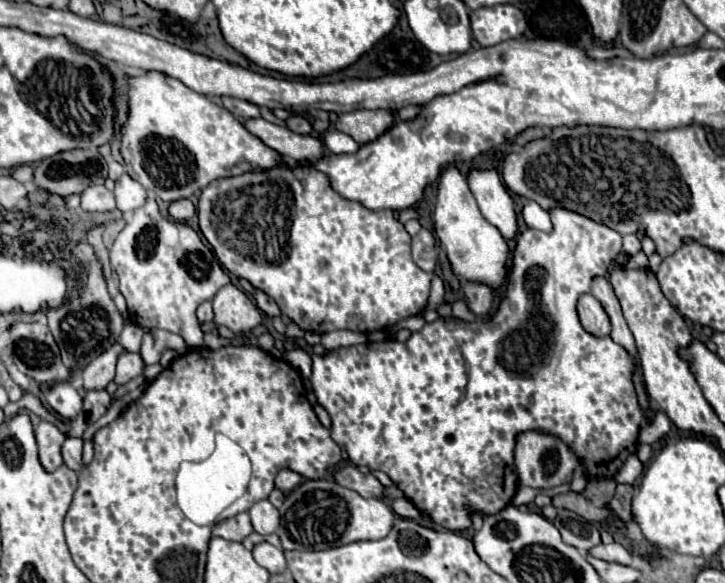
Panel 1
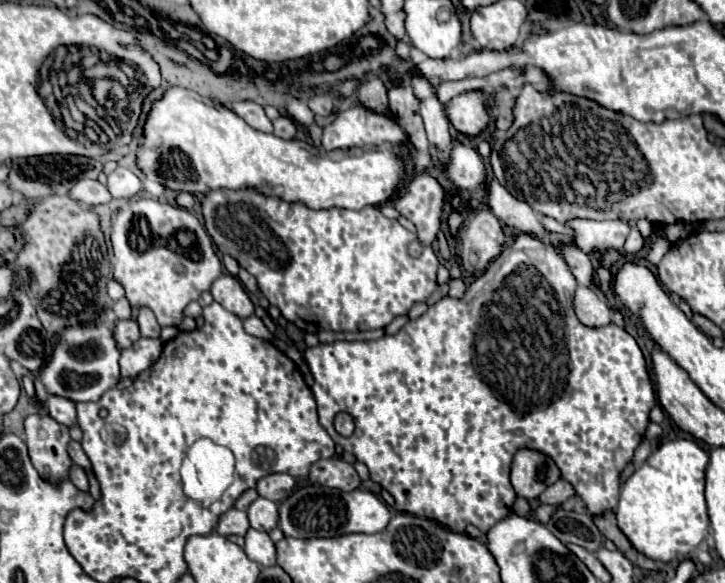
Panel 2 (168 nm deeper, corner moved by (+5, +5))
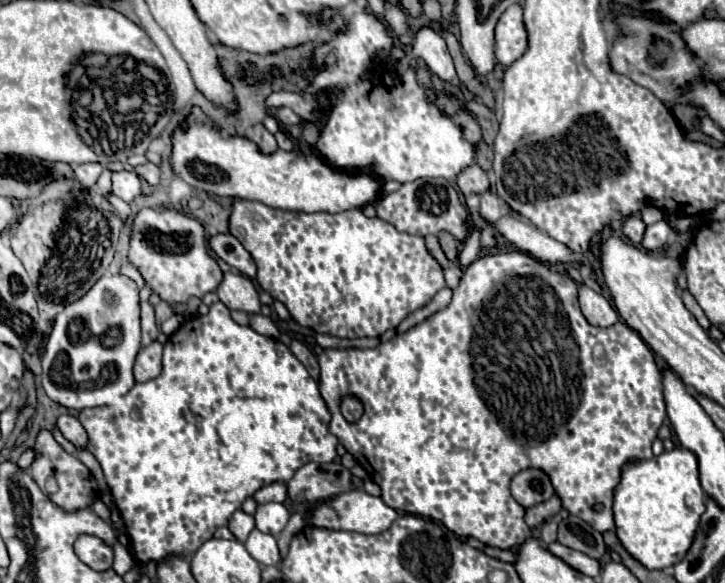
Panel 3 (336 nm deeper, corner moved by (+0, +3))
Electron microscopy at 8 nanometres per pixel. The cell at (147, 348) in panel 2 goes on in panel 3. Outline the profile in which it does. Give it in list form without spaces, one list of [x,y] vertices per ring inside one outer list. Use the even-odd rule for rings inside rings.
[[[153,341],[149,347],[143,347],[137,355],[135,369],[133,369],[135,381],[143,383],[157,377],[161,373],[161,355],[163,355],[163,347],[157,341]]]

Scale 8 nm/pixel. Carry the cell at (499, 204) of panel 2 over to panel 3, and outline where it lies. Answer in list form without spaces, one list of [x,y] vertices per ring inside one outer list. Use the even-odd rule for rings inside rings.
[[[475,163],[471,165],[469,169],[463,169],[459,175],[457,175],[457,185],[459,189],[463,191],[463,195],[469,195],[469,193],[483,193],[489,189],[489,177],[487,173]]]

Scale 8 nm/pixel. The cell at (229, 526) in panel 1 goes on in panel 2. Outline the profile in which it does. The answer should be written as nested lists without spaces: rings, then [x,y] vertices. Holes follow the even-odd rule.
[[[232,507],[224,515],[220,515],[218,527],[216,527],[216,531],[220,535],[246,535],[248,529],[250,529],[250,525],[248,525],[246,513],[238,511],[236,507]]]

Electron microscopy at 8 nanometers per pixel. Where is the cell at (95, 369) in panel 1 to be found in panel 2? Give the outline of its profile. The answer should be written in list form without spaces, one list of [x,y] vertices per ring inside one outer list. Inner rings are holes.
[[[134,319],[118,321],[116,327],[112,327],[112,335],[116,335],[116,345],[120,349],[126,349],[140,337],[140,329],[138,329],[138,323]]]

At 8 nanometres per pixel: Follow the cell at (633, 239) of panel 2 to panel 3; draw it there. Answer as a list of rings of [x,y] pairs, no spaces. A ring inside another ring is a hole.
[[[661,219],[661,221],[657,221],[657,223],[653,223],[653,225],[647,227],[641,245],[643,245],[647,251],[659,251],[659,249],[663,249],[663,247],[667,245],[669,233],[671,233],[669,223],[667,223],[665,219]]]

